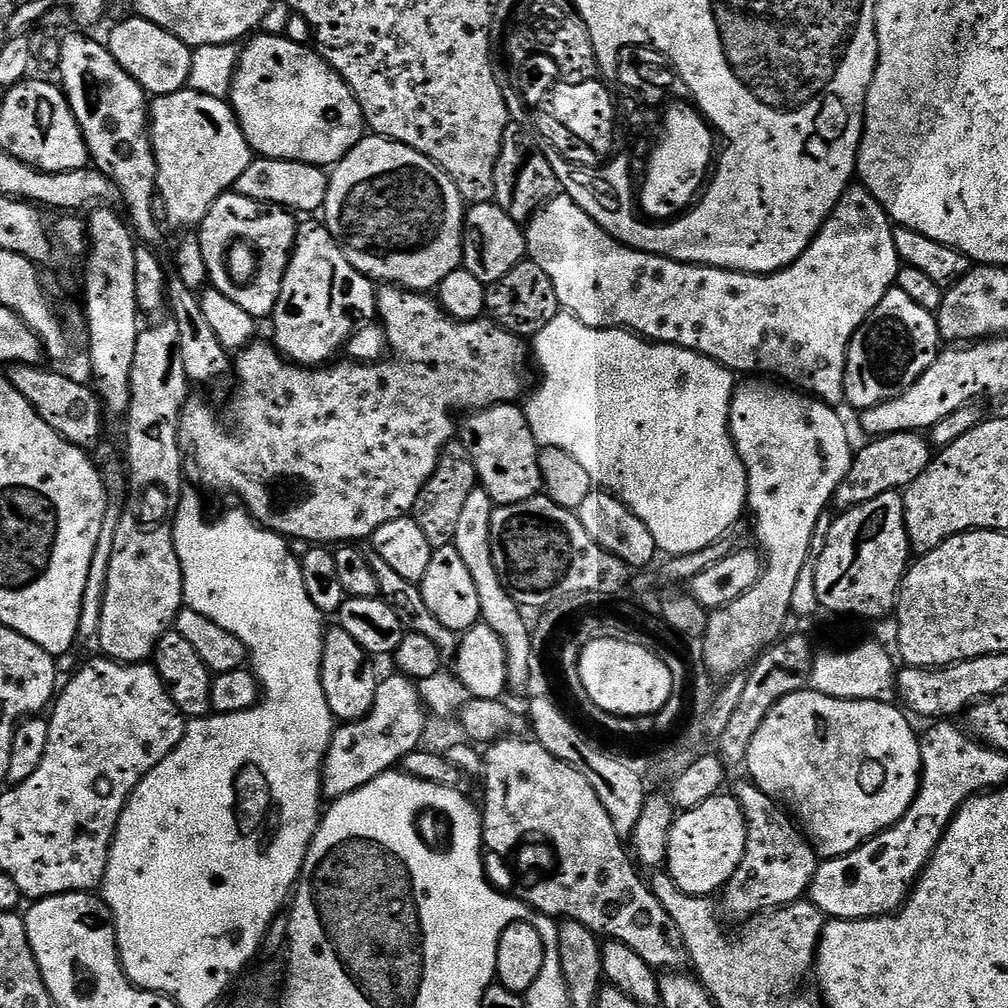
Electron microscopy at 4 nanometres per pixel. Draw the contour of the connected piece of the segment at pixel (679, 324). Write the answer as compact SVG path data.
M863 186L849 187L848 191L844 193L844 197L838 202L838 206L834 206L828 220L822 225L819 234L812 239L805 252L790 266L772 272L768 276L759 276L753 272L732 272L729 268L709 268L702 264L684 264L680 260L655 256L653 252L639 252L636 248L628 248L619 240L613 240L609 232L602 230L602 226L598 226L598 222L594 222L594 218L590 218L590 214L586 214L586 210L579 208L572 199L563 194L553 196L528 221L524 237L528 243L527 259L536 261L538 266L542 266L542 270L546 270L550 282L554 282L554 294L558 294L561 309L567 315L581 320L586 326L626 328L630 332L635 332L637 336L642 336L645 340L657 344L676 344L679 348L689 348L695 352L700 352L703 356L709 356L711 360L718 361L719 364L726 366L734 374L767 374L769 377L779 378L781 381L787 382L789 385L833 406L840 406L840 404L845 403L844 371L848 361L850 342L862 326L862 322L866 322L866 318L874 310L874 306L878 306L878 302L882 302L882 298L886 298L888 291L896 287L896 279L902 267L898 246L894 246L892 219L888 216L888 211L874 198L874 194L870 194L868 189Z

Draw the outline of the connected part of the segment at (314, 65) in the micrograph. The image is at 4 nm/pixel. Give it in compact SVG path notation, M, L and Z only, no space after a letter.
M256 34L243 45L240 54L240 63L236 66L236 77L232 79L230 103L231 108L236 113L238 122L242 126L242 130L246 134L246 142L252 147L253 153L260 158L267 158L269 160L297 160L298 162L306 162L307 164L335 166L366 135L364 115L354 98L354 94L350 90L350 86L320 57L319 52L313 50L307 44L290 42L288 37L283 34Z

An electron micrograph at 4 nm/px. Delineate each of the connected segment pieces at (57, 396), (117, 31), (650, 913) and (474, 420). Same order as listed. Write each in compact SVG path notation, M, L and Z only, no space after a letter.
M14 364L7 369L6 375L10 383L34 406L34 410L44 419L46 426L53 428L69 443L77 444L85 450L92 447L100 440L100 431L104 428L106 409L95 387L83 384L64 372L55 372L49 366L35 364Z
M133 15L132 20L124 20L112 28L106 39L106 47L112 52L118 64L153 97L174 94L188 88L193 49L190 49L174 34L146 22L141 16Z
M532 738L495 741L482 757L484 848L492 852L512 852L512 868L520 879L520 885L514 889L515 895L532 912L560 920L582 922L582 926L597 936L630 946L630 950L634 950L642 962L654 969L683 969L680 967L687 965L689 959L682 934L678 926L674 926L674 918L662 910L662 902L654 898L646 880L639 876L641 873L629 849L620 845L623 844L622 838L614 830L614 822L610 814L606 814L606 806L598 802L598 794L594 794L590 782L586 782L586 778L582 778L574 766L554 758L550 750Z
M519 403L495 404L492 408L465 415L458 428L458 440L474 462L477 481L490 494L493 505L524 502L526 498L541 495L544 487L540 473L541 447Z

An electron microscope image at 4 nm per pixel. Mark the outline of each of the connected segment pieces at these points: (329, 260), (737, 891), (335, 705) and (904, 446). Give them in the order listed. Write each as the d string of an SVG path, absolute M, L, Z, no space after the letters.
M320 222L301 223L296 230L296 245L292 248L288 269L282 278L282 290L270 317L270 323L276 327L274 343L280 349L281 356L291 360L293 364L327 365L333 359L331 356L347 345L358 325L371 321L377 315L377 291L377 285L348 261L340 241L332 237L328 227Z
M745 782L734 789L734 795L746 818L746 854L742 854L738 870L723 889L723 911L739 918L751 918L801 899L812 884L818 857L813 841L801 831L797 821L761 788Z
M332 626L324 633L322 650L322 690L326 690L326 702L337 721L361 720L374 706L378 675L372 669L373 661L366 650L346 634L339 626Z
M899 432L872 438L867 442L869 444L861 452L859 449L853 455L850 470L838 486L834 497L837 509L856 508L859 504L878 498L878 494L907 490L928 469L934 455L933 445L919 432Z

